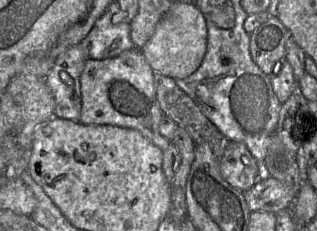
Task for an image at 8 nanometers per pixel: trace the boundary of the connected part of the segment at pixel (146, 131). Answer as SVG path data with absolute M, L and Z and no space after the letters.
M126 50L116 57L103 60L89 58L80 75L80 86L80 123L135 129L162 151L169 147L171 141L159 133L164 113L156 98L153 70L140 50Z

